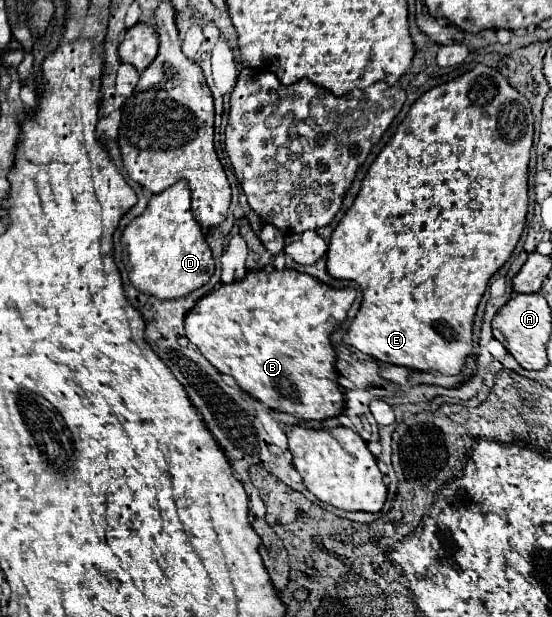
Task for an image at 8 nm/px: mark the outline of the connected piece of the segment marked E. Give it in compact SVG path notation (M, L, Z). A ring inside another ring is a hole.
M476 65L472 71L452 81L432 87L410 107L408 115L398 125L396 133L390 137L390 141L384 145L384 149L370 165L362 181L360 193L356 195L352 207L344 213L342 221L334 229L326 251L328 275L334 279L356 281L362 289L362 305L348 327L348 333L344 337L346 345L358 349L364 355L370 355L380 363L392 363L418 371L440 371L444 375L458 375L462 371L466 357L472 353L472 321L476 307L488 287L490 277L510 259L524 231L526 211L528 211L528 159L530 159L532 133L534 133L532 125L534 117L528 99L520 95L514 87L510 87L510 83L504 79L500 71L486 65Z

